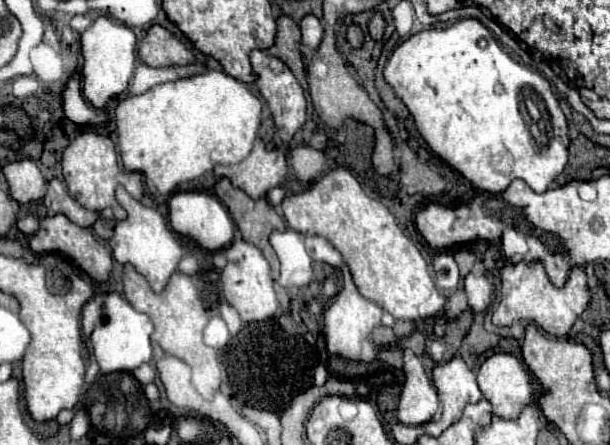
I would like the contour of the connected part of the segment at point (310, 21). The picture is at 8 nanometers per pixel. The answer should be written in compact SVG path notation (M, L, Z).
M304 16L300 20L300 30L302 30L302 44L310 46L310 48L318 48L320 42L322 42L322 36L324 36L324 30L322 30L322 24L316 16Z

